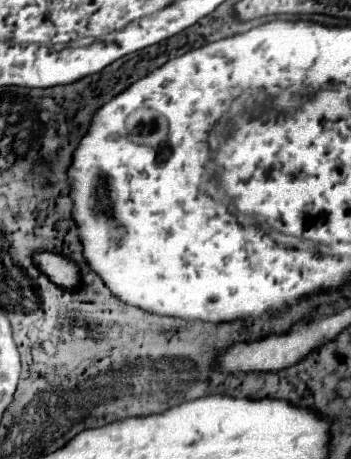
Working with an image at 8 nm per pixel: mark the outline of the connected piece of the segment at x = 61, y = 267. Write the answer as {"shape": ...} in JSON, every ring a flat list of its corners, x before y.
{"shape":[[43,252,43,254,35,256,35,264,39,264,39,268,43,268,43,272,55,284,59,284,63,288,69,288,69,290,77,288,77,284,79,284,79,270,65,256]]}

